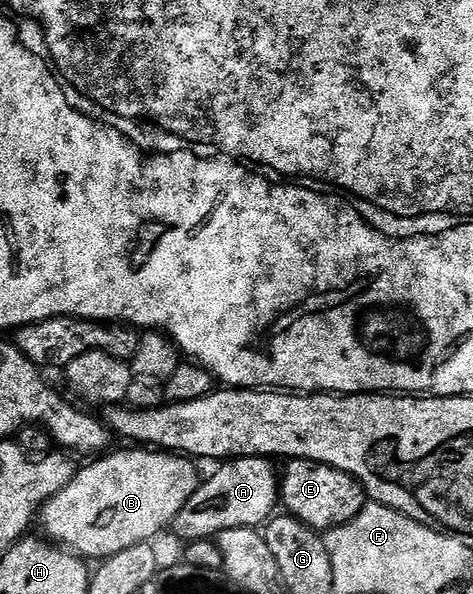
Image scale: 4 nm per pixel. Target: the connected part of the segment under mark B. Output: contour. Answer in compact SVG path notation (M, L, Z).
M132 449L116 451L97 458L89 467L81 466L76 476L59 493L49 499L42 508L44 531L51 542L83 557L85 560L103 561L122 549L130 549L135 543L155 540L155 535L165 527L171 528L182 505L190 501L198 486L197 464L180 453L163 449Z

